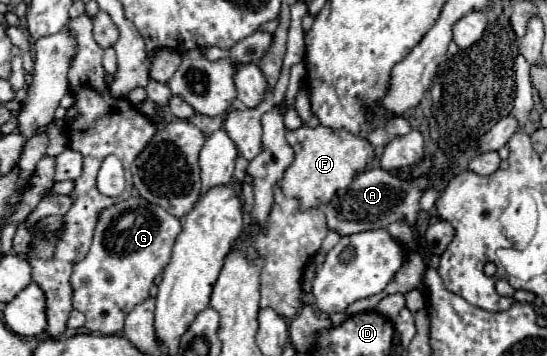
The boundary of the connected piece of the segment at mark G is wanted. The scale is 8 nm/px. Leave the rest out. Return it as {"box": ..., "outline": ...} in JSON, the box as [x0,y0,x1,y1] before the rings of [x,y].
{"box":[70,197,180,335],"outline":[[[130,197],[100,213],[90,251],[74,265],[70,277],[72,305],[86,315],[84,327],[88,331],[100,335],[122,331],[126,315],[148,297],[156,275],[168,265],[180,229],[174,215],[142,197]]]}

